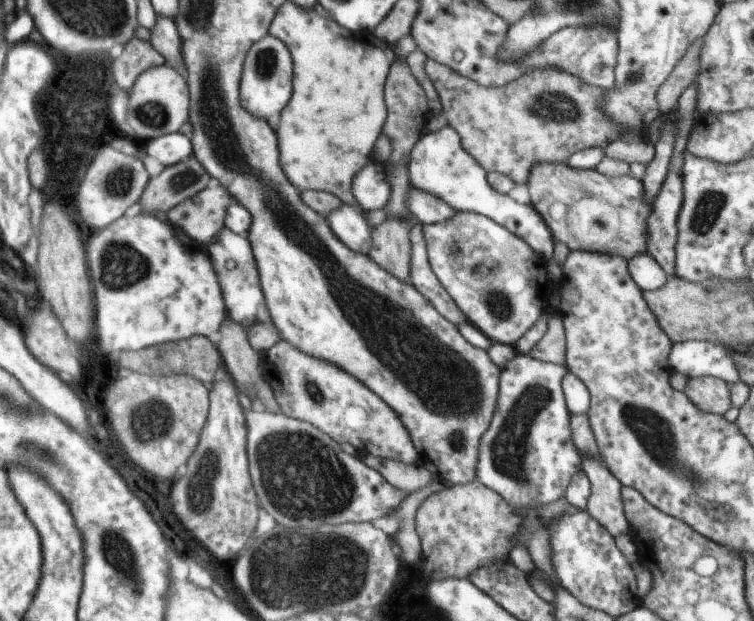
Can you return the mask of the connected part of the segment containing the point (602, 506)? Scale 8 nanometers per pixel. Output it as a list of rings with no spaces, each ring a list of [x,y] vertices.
[[[590,455],[581,459],[581,470],[590,486],[585,512],[604,526],[613,538],[629,534],[620,499],[620,481]]]

